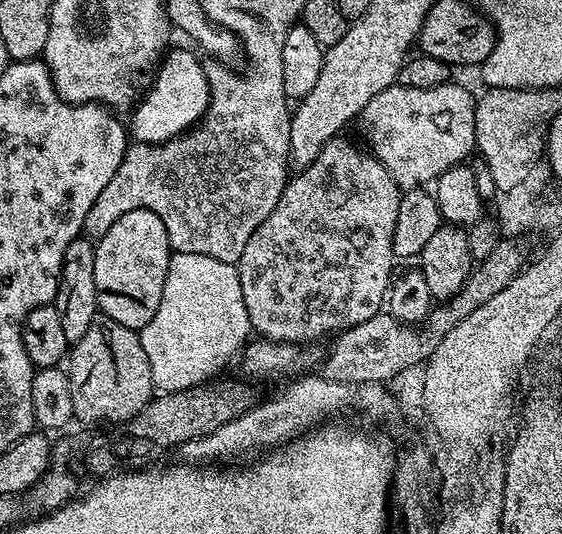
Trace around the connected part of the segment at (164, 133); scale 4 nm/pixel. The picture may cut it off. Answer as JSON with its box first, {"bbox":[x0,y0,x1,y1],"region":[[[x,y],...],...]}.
{"bbox":[129,49,211,143],"region":[[[171,49],[164,54],[163,61],[159,64],[159,69],[155,73],[155,79],[152,81],[151,87],[134,108],[133,114],[135,116],[132,117],[131,123],[129,119],[129,131],[134,142],[168,143],[170,139],[183,134],[184,131],[188,131],[190,127],[194,127],[202,119],[211,100],[211,94],[209,93],[204,64],[202,62],[199,64],[198,57],[200,58],[200,56],[194,50],[191,51],[174,51],[174,49]]]}

